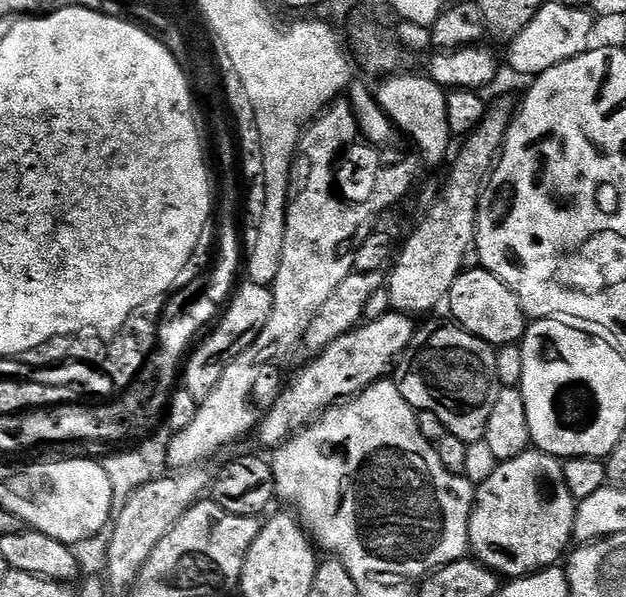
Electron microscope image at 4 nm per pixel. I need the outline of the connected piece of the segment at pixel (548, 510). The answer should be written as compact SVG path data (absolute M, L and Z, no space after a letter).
M529 448L513 460L500 462L493 476L476 489L469 524L470 553L511 580L554 567L572 545L576 505L565 484L563 462L554 454Z

